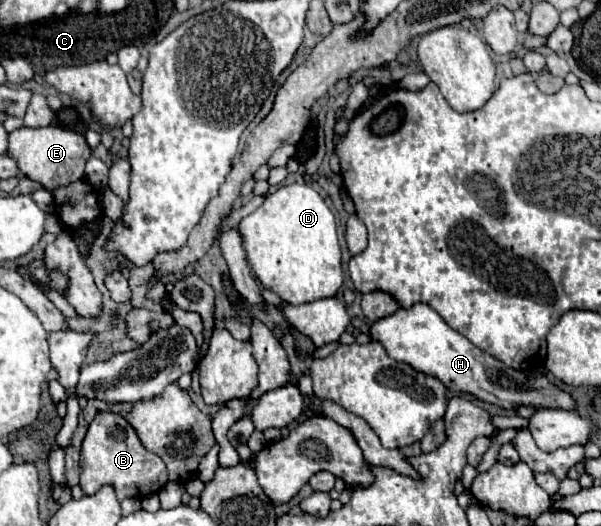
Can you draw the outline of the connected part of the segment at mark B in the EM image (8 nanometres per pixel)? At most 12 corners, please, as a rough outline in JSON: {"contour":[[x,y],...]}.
{"contour":[[113,412],[89,424],[79,462],[85,494],[145,498],[167,484],[163,460]]}

